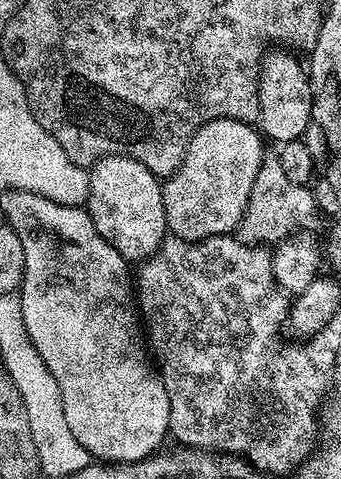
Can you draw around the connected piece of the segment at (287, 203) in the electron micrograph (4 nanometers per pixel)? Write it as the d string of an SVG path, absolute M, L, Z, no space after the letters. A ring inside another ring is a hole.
M276 155L265 156L262 167L258 171L258 179L254 179L254 187L250 191L250 199L246 203L246 211L240 220L238 240L244 245L257 247L275 247L289 240L299 229L312 229L318 218L316 194L307 184L295 185L286 179L285 172Z

